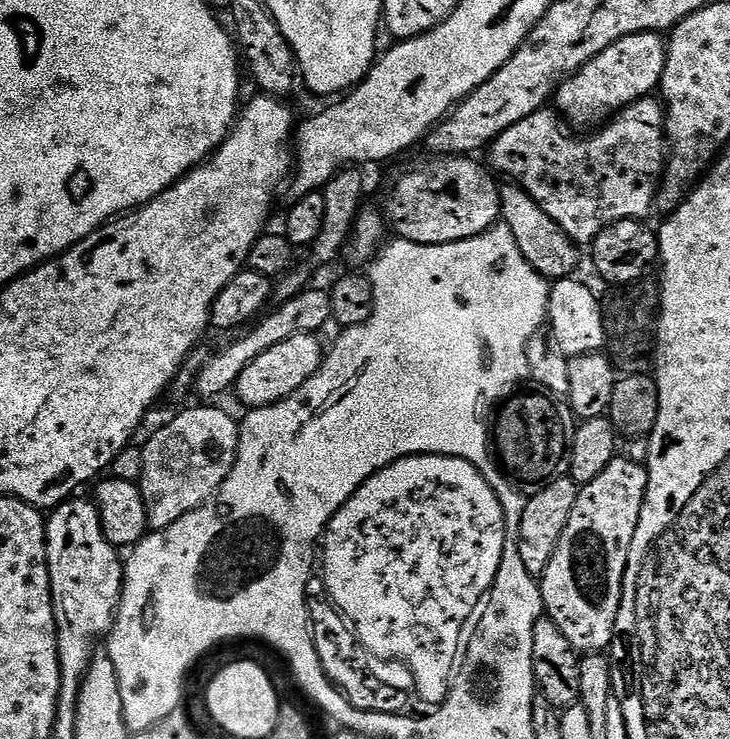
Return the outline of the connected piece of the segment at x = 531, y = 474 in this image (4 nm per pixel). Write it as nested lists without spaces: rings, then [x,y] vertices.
[[[539,386],[531,387],[513,391],[499,405],[494,416],[494,452],[503,471],[517,485],[529,484],[532,490],[539,490],[568,476],[578,420],[567,399]]]

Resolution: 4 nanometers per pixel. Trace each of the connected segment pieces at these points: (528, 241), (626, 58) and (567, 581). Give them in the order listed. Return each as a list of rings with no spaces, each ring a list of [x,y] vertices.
[[[504,182],[499,185],[499,189],[503,227],[509,228],[514,234],[518,242],[518,250],[522,250],[526,262],[530,262],[530,266],[534,266],[538,275],[543,276],[549,282],[571,277],[582,257],[578,245],[564,233],[562,226],[558,226],[558,222],[554,222],[554,218],[550,218],[550,214],[546,214],[546,210],[542,210],[542,206],[538,206],[538,202],[534,202],[534,198],[530,198],[528,191],[519,184]]]
[[[639,32],[622,38],[558,85],[555,107],[569,125],[584,128],[580,130],[595,129],[635,100],[651,97],[660,87],[667,57],[668,46],[661,33]]]
[[[617,458],[610,462],[610,466],[606,466],[606,470],[602,470],[602,474],[598,474],[598,478],[594,478],[594,482],[590,482],[589,484],[583,485],[580,488],[580,493],[578,494],[578,498],[576,499],[576,505],[574,506],[574,510],[570,514],[570,518],[566,522],[566,530],[562,530],[562,538],[558,542],[558,546],[554,550],[554,554],[550,558],[550,562],[546,566],[546,570],[544,571],[543,576],[539,577],[538,583],[540,586],[540,593],[542,594],[542,598],[544,599],[544,610],[547,616],[547,619],[553,620],[554,623],[558,626],[558,630],[562,630],[562,634],[566,634],[566,638],[570,642],[570,646],[575,648],[577,653],[580,654],[600,654],[605,651],[604,647],[607,646],[608,643],[611,642],[612,636],[614,640],[614,633],[616,632],[616,619],[618,618],[618,610],[620,609],[620,603],[622,602],[622,590],[624,589],[624,575],[626,574],[626,562],[628,561],[628,555],[630,554],[630,542],[634,542],[634,530],[638,526],[638,518],[642,514],[642,506],[644,505],[644,496],[648,493],[648,470],[647,467],[643,464],[639,464],[638,462],[630,462],[629,460],[625,460],[623,458]]]

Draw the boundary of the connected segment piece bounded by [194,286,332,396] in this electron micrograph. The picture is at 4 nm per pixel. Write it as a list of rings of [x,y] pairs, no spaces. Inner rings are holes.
[[[309,286],[302,294],[290,298],[284,304],[276,304],[263,319],[253,323],[247,331],[240,334],[245,334],[245,336],[237,335],[235,337],[237,340],[233,344],[228,345],[214,356],[209,355],[205,359],[204,367],[200,369],[200,375],[196,377],[195,395],[220,396],[227,388],[228,391],[235,389],[236,379],[242,374],[242,370],[246,370],[246,366],[250,366],[254,358],[266,354],[270,346],[278,346],[278,342],[286,342],[286,338],[294,338],[298,334],[323,333],[323,328],[332,320],[332,297],[325,289],[323,292],[322,289],[316,287]]]

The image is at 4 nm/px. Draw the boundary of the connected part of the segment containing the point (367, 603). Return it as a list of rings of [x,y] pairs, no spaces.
[[[421,454],[418,456],[405,456],[396,460],[380,472],[376,472],[365,484],[344,503],[332,516],[332,521],[322,537],[322,567],[327,571],[325,578],[328,593],[332,600],[338,600],[356,619],[364,640],[376,652],[384,656],[396,656],[401,664],[411,666],[415,671],[414,682],[419,686],[420,692],[428,696],[428,700],[440,700],[444,696],[444,683],[448,680],[448,668],[460,655],[460,635],[464,616],[468,616],[468,608],[476,604],[476,596],[488,588],[488,580],[492,580],[492,572],[496,572],[496,560],[500,560],[500,524],[504,520],[504,508],[496,491],[488,485],[484,475],[476,469],[475,464],[466,460],[457,460],[454,456],[441,456],[439,454]]]

